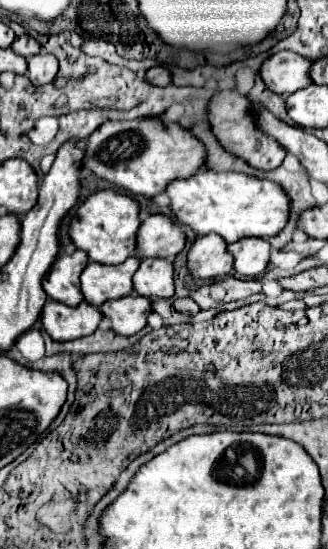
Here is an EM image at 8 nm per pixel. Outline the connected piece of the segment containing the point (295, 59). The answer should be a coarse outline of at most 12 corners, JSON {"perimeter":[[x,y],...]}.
{"perimeter":[[294,52],[268,56],[260,78],[274,94],[310,86],[310,60]]}

